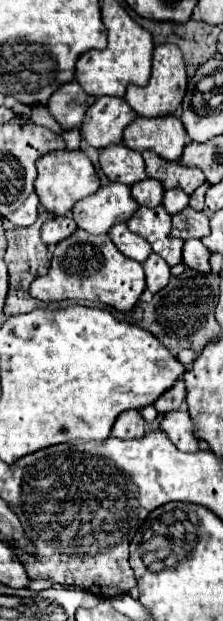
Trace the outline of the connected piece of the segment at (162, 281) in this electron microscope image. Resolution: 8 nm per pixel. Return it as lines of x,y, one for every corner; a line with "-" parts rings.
152,253
142,265
144,265
144,271
146,271
146,285
152,293
158,293
160,289
164,289
168,285
170,267
166,265
166,261
162,257

